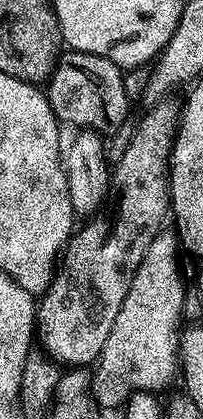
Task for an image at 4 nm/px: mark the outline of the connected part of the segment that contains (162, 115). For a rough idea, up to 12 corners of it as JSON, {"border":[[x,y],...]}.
{"border":[[179,101],[139,122],[36,304],[62,366],[97,361],[171,215]]}

